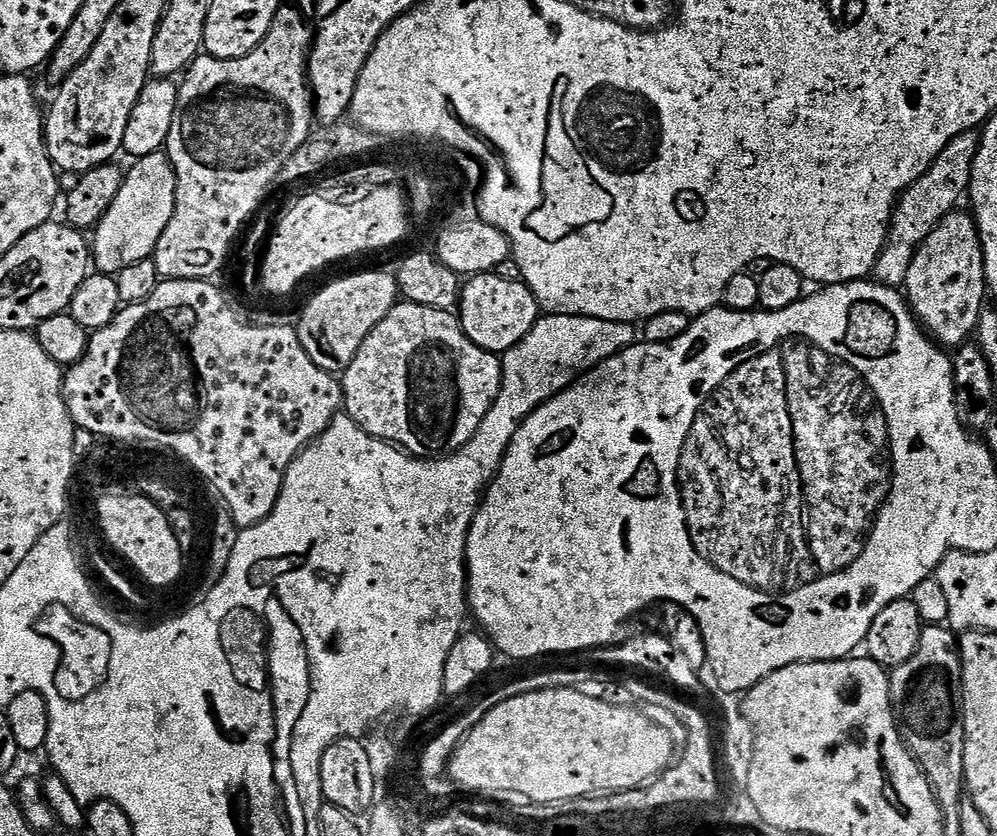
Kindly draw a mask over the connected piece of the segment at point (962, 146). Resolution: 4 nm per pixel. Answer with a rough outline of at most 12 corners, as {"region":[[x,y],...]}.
{"region":[[981,133],[958,134],[896,201],[874,269],[903,289],[930,230],[967,193]]}

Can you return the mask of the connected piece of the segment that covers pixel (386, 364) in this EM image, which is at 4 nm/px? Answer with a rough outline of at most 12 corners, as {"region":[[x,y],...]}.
{"region":[[398,302],[344,369],[375,440],[440,460],[502,386],[459,315]]}

